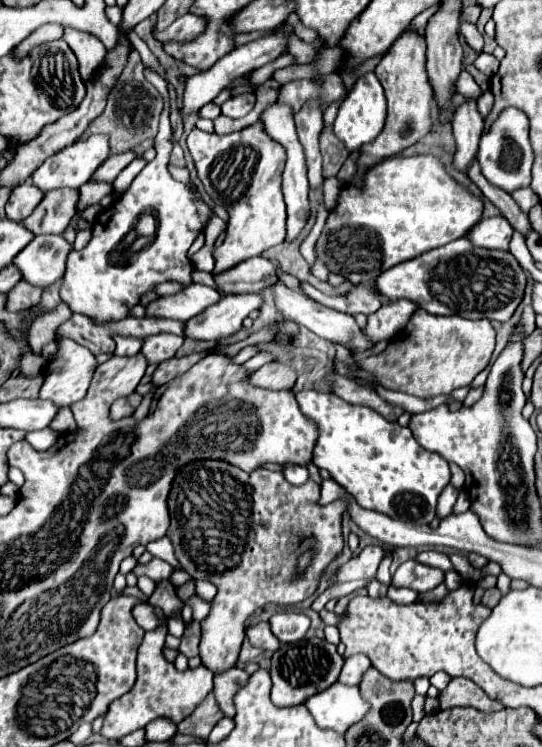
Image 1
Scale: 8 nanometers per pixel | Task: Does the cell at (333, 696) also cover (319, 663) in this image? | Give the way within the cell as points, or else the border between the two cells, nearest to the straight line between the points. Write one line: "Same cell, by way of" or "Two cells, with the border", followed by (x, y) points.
Two cells, with the border (305, 704), (310, 697), (320, 693), (320, 691), (324, 691), (325, 688), (331, 687), (339, 680)

